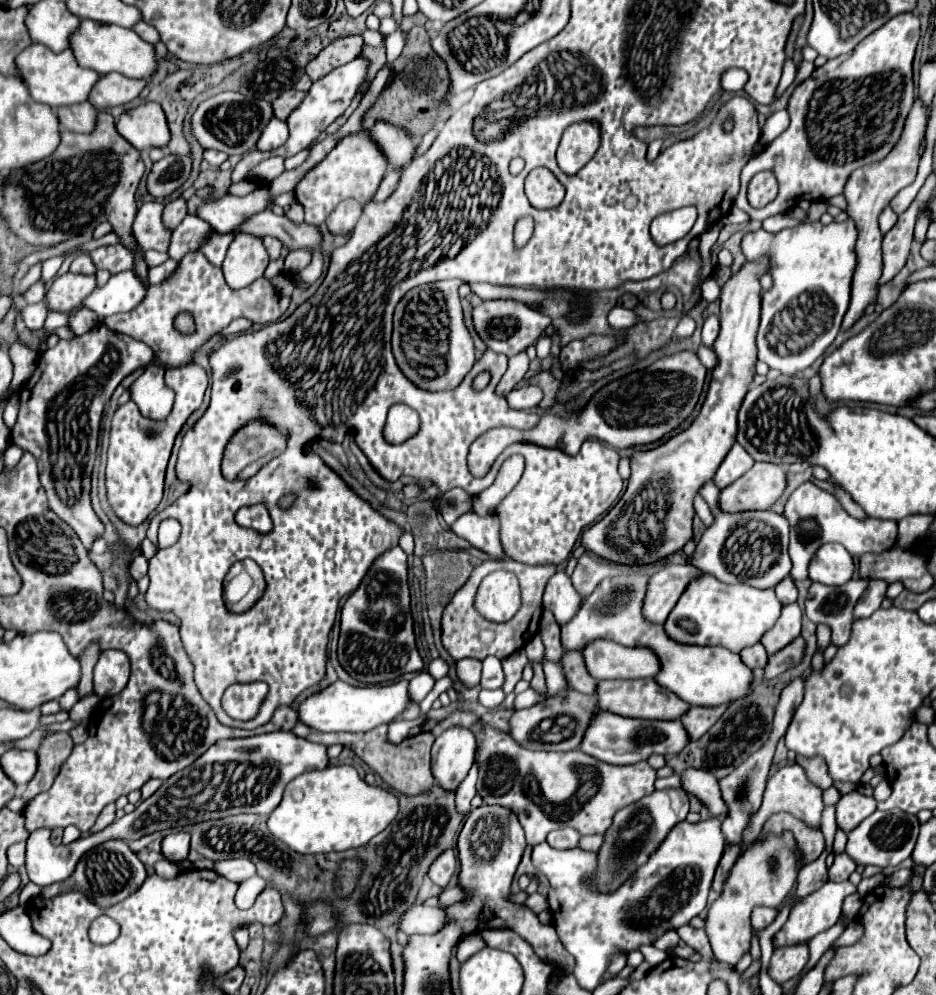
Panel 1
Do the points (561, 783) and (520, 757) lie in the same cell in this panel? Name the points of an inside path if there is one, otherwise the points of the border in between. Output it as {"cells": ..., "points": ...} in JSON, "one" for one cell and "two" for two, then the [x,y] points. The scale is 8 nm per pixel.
{"cells":"one","points":[[563,772]]}

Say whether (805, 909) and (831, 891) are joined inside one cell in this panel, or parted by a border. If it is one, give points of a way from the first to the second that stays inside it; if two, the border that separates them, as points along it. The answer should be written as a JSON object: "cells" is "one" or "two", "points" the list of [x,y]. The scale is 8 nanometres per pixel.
{"cells":"one","points":[[816,897]]}

